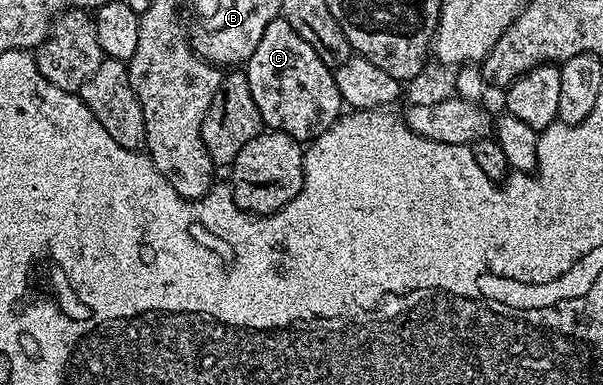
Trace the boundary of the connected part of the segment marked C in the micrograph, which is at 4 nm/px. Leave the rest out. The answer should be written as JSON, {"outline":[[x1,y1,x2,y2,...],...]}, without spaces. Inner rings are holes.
{"outline":[[278,16,267,24,263,40,259,40,255,52,251,52,248,62,244,63,243,73,247,76,247,84,251,84,251,97,259,107,262,123,302,144,308,144,327,132,343,113,333,70,323,64,319,52,315,52,315,48,311,48,311,44,307,44,285,18]]}

